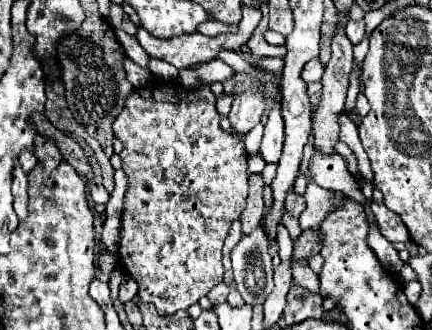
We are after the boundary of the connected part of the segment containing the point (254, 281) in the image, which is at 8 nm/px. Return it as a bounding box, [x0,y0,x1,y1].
[232,226,272,306]

